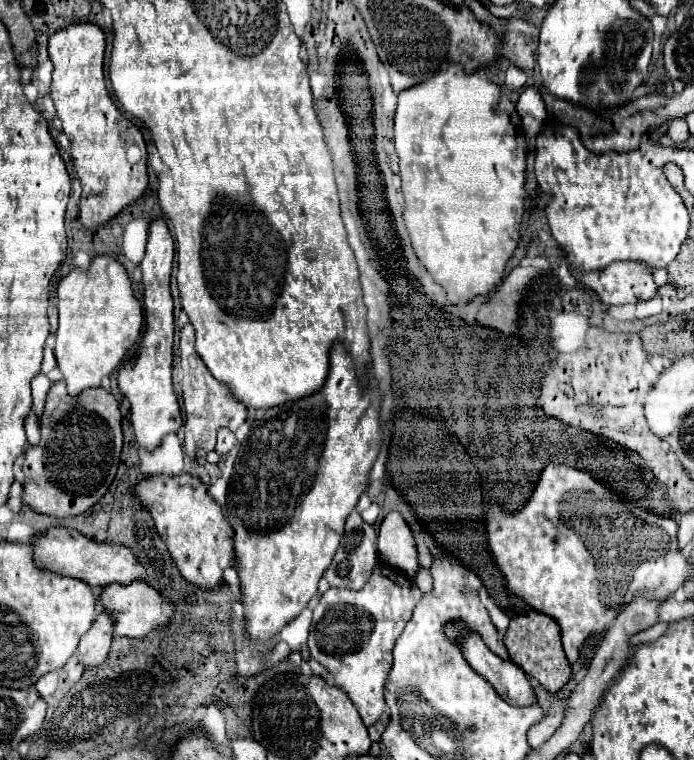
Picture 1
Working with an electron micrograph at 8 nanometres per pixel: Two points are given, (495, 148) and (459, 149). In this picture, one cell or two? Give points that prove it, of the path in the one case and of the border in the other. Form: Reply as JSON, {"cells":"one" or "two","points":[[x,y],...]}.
{"cells":"one","points":[[476,146]]}

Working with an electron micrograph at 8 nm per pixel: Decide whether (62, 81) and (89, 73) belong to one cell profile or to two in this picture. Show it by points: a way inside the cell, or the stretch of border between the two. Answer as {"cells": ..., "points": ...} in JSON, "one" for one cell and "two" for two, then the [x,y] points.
{"cells":"one","points":[[79,76]]}

